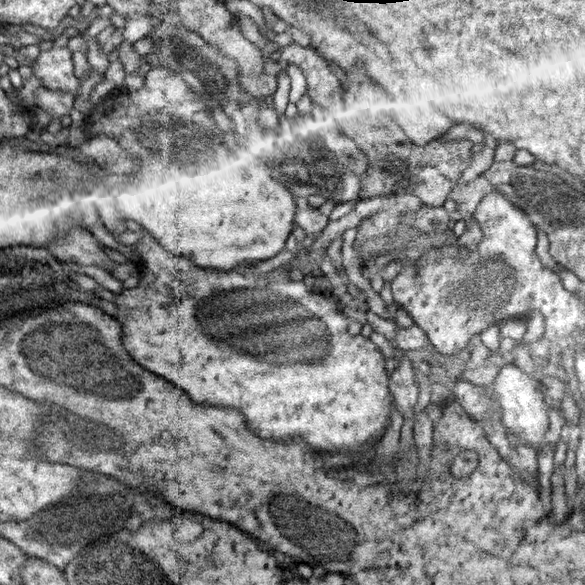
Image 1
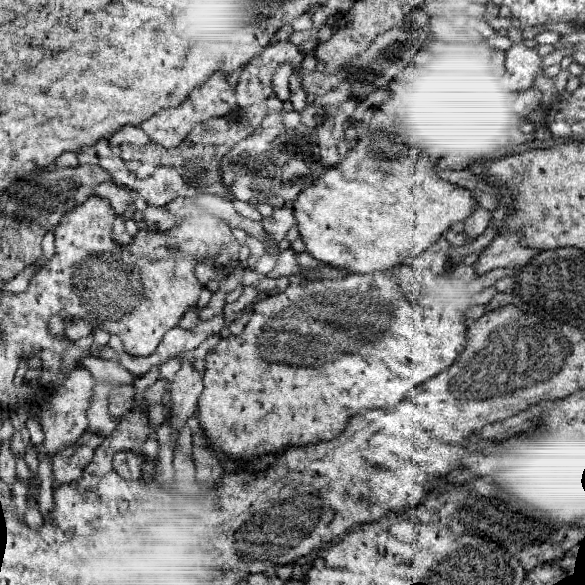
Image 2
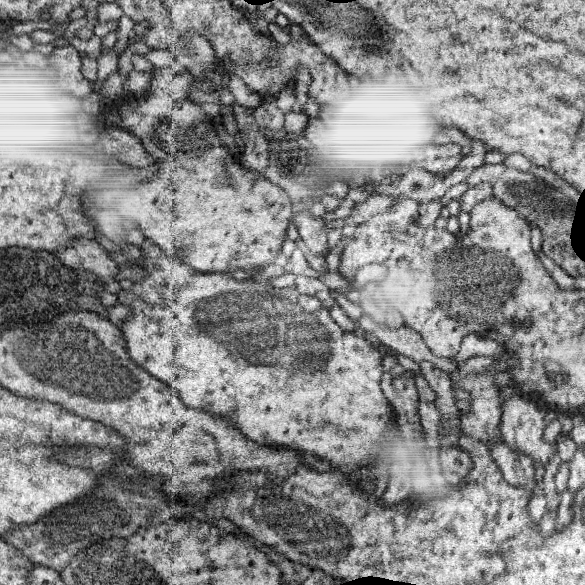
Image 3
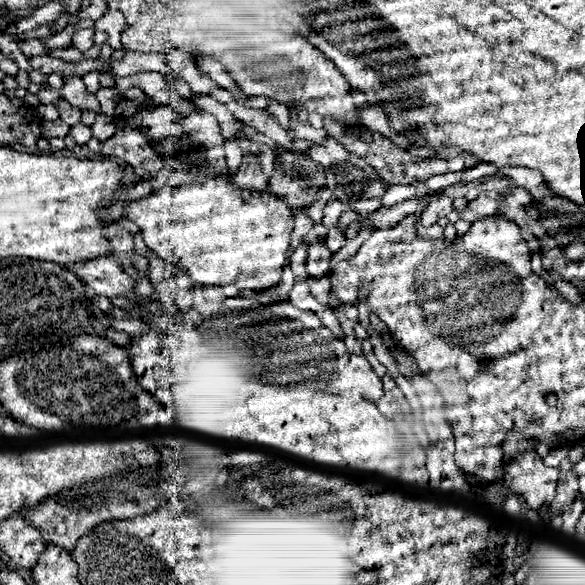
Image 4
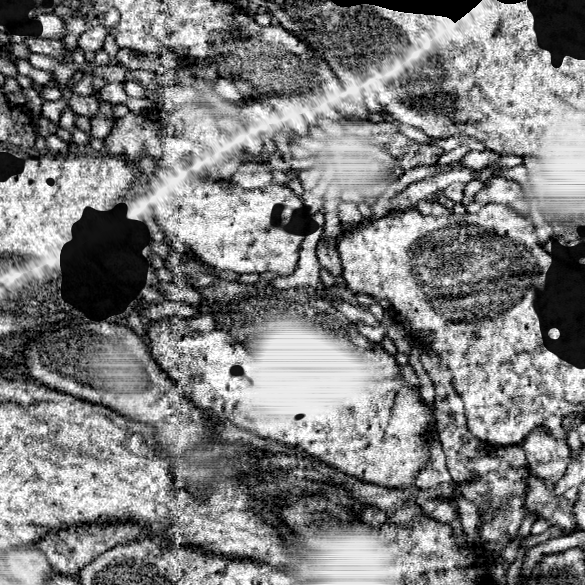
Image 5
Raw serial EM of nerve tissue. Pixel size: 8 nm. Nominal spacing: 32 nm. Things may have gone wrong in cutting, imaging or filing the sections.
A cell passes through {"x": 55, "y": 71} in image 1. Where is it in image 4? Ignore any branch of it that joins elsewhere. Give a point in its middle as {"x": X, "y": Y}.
{"x": 74, "y": 92}

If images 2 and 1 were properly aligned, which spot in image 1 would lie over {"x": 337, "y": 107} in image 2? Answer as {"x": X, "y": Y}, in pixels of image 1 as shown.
{"x": 241, "y": 109}

